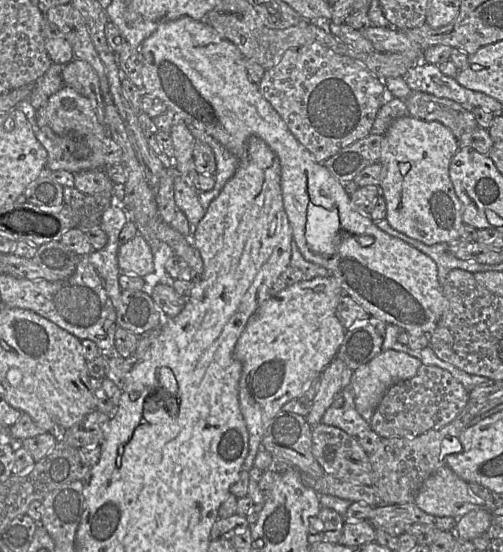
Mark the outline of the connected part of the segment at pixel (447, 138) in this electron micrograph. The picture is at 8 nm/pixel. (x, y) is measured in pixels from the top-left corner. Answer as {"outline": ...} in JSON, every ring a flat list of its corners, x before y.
{"outline":[[406,115,388,127,381,149,383,178,379,187,386,200,389,224,426,245,460,239,462,203,449,176,451,159,460,148,452,131,440,122]]}

